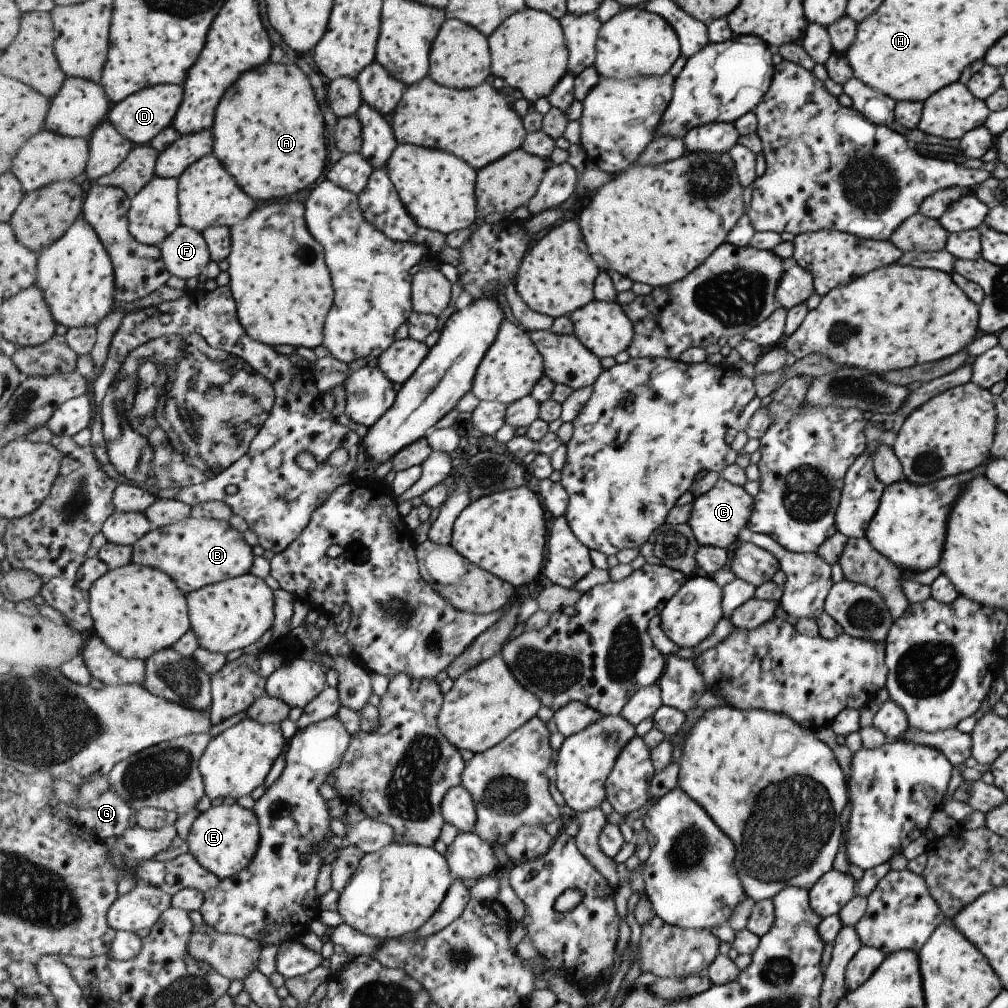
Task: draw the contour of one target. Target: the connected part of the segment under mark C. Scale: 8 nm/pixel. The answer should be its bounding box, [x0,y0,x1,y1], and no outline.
[688,474,753,549]

